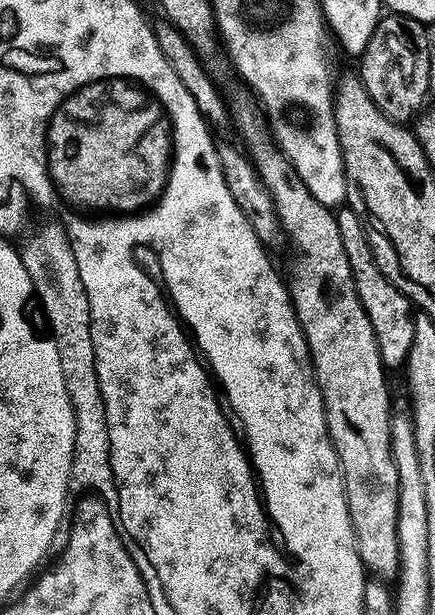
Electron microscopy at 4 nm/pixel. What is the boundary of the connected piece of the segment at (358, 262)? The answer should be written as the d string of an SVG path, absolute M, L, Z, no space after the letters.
M340 208L335 217L337 228L341 233L341 244L345 249L345 259L351 268L350 280L355 285L357 300L361 303L361 307L365 307L365 315L369 315L369 323L373 323L373 335L375 342L379 344L383 364L387 367L402 366L407 360L407 353L413 347L416 306L412 305L411 300L387 278L384 266L381 267L375 262L369 230L354 208Z

